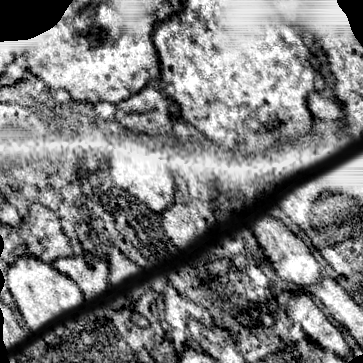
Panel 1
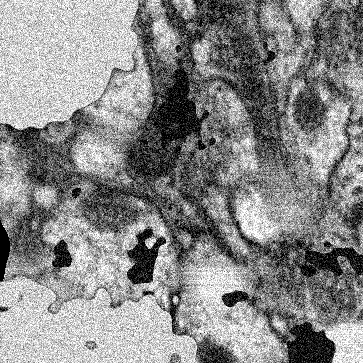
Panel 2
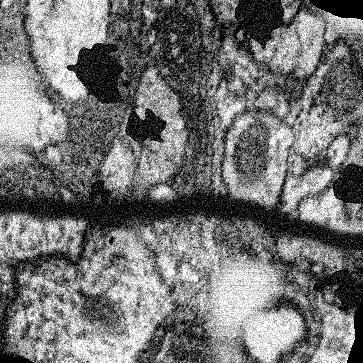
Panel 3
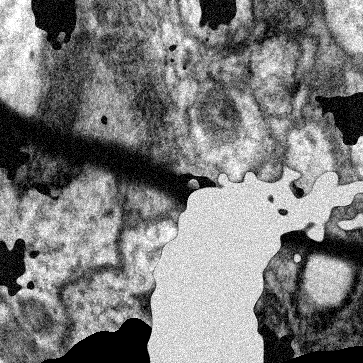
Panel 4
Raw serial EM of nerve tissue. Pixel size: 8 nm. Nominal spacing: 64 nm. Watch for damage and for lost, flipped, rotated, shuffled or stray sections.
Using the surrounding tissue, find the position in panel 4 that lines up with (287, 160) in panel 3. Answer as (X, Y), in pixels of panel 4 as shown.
(256, 102)

